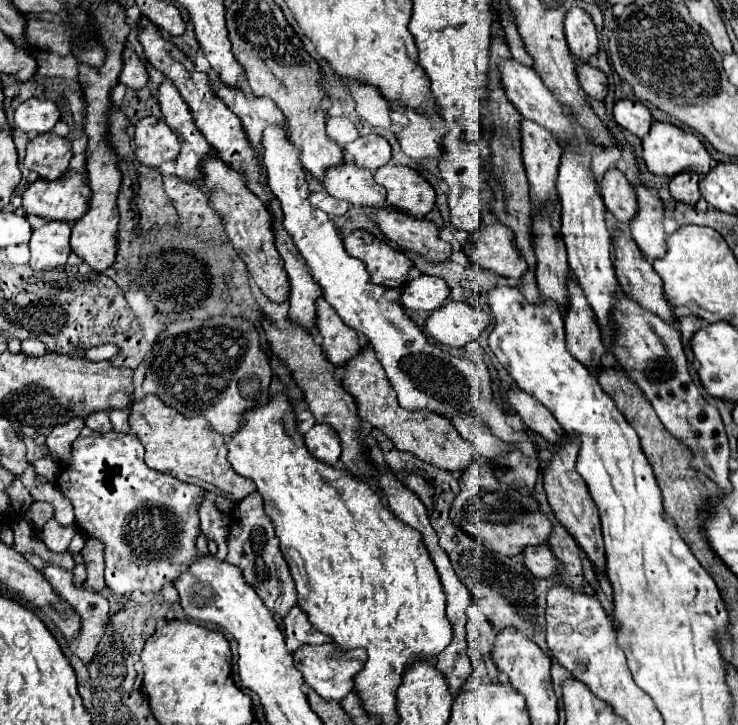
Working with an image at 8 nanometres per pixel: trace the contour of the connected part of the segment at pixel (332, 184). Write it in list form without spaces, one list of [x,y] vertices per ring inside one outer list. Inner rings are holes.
[[[350,160],[344,166],[328,170],[324,188],[334,198],[346,200],[352,206],[368,208],[386,208],[386,192],[378,186],[368,170],[356,168]]]

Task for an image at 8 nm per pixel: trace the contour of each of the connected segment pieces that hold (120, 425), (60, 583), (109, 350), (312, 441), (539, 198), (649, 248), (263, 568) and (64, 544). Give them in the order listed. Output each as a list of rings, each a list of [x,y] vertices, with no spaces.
[[[119,409],[110,410],[110,422],[112,422],[112,428],[114,428],[116,432],[130,432],[128,412]]]
[[[46,566],[46,568],[42,568],[40,572],[42,572],[42,576],[52,584],[54,592],[58,594],[58,598],[60,598],[62,602],[66,602],[76,614],[80,614],[80,618],[82,618],[80,634],[76,634],[76,638],[72,638],[72,640],[68,642],[68,648],[70,648],[70,652],[76,654],[84,664],[90,664],[92,658],[94,658],[96,646],[98,646],[98,642],[102,640],[102,636],[106,634],[108,624],[110,624],[110,618],[112,618],[110,602],[108,602],[102,594],[98,594],[98,592],[94,592],[94,590],[88,590],[88,588],[80,590],[80,588],[76,588],[76,586],[72,584],[72,572],[70,572],[70,570],[64,570],[64,568],[58,568],[58,566]]]
[[[102,344],[85,351],[85,358],[92,362],[110,360],[118,352],[118,347],[111,344]]]
[[[328,424],[312,426],[304,434],[304,442],[306,442],[308,452],[324,464],[334,466],[340,460],[342,446],[340,446],[340,438],[338,438],[336,430],[332,430],[332,426],[328,426]]]
[[[522,120],[522,158],[530,180],[530,198],[534,208],[544,202],[558,200],[556,196],[556,172],[560,164],[560,144],[544,126]]]
[[[632,184],[638,198],[638,212],[630,222],[630,234],[646,258],[660,258],[664,254],[664,208],[658,196],[644,184]]]
[[[252,492],[246,498],[242,498],[232,510],[226,562],[230,562],[232,566],[238,566],[242,570],[244,580],[256,590],[256,594],[262,598],[264,606],[274,616],[286,614],[296,604],[296,588],[294,588],[292,576],[288,572],[286,560],[280,552],[280,542],[272,530],[272,524],[268,522],[268,518],[264,518],[262,498],[258,492]]]
[[[54,518],[50,519],[42,528],[42,541],[50,551],[56,553],[65,552],[78,532],[76,524],[60,526]]]

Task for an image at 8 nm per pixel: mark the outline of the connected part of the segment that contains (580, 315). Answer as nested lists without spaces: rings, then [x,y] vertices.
[[[574,276],[568,278],[568,306],[564,308],[566,322],[566,348],[568,352],[584,362],[588,368],[600,368],[600,356],[606,352],[602,332],[596,322],[594,310],[586,300]]]

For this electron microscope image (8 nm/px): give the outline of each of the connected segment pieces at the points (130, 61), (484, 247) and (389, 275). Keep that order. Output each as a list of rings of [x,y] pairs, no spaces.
[[[130,48],[124,50],[122,60],[124,60],[124,68],[120,72],[120,82],[126,84],[128,88],[144,88],[150,80],[144,62]]]
[[[500,222],[484,224],[480,226],[480,238],[476,238],[472,246],[464,246],[464,252],[480,268],[520,280],[528,270],[528,264],[520,256],[512,236],[512,230]]]
[[[354,230],[350,236],[344,238],[344,248],[350,256],[362,260],[366,264],[366,270],[370,272],[370,278],[374,284],[380,284],[384,288],[400,288],[402,284],[406,284],[410,280],[408,270],[412,268],[412,262],[398,250],[390,248],[388,244],[380,242],[376,236],[372,236],[366,230]]]

